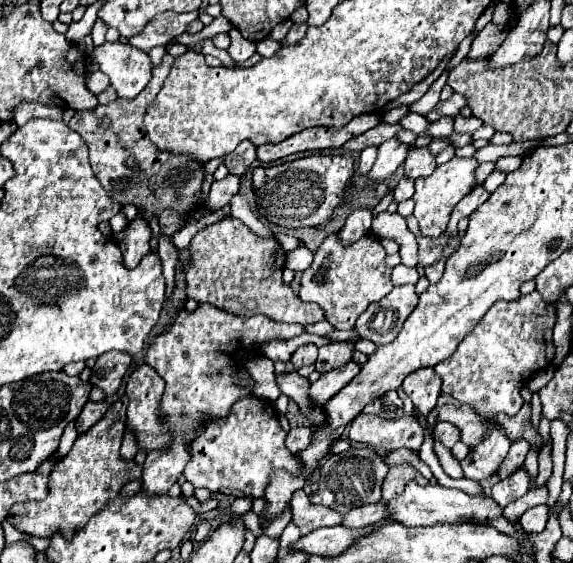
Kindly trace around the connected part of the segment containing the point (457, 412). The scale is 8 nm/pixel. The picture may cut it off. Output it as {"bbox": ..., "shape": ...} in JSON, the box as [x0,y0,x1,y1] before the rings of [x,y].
{"bbox":[435,395,485,447],"shape":[[[439,395],[435,411],[437,411],[439,421],[449,421],[455,427],[459,427],[459,431],[463,433],[463,441],[469,447],[473,447],[481,441],[481,437],[485,433],[485,423],[479,415],[475,415],[475,411],[471,407],[459,403],[451,395]]]}

